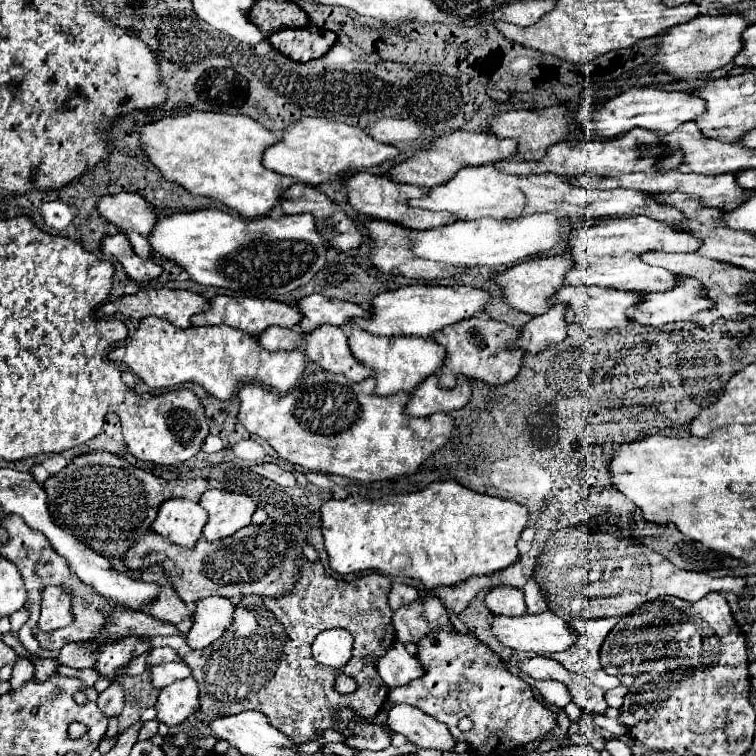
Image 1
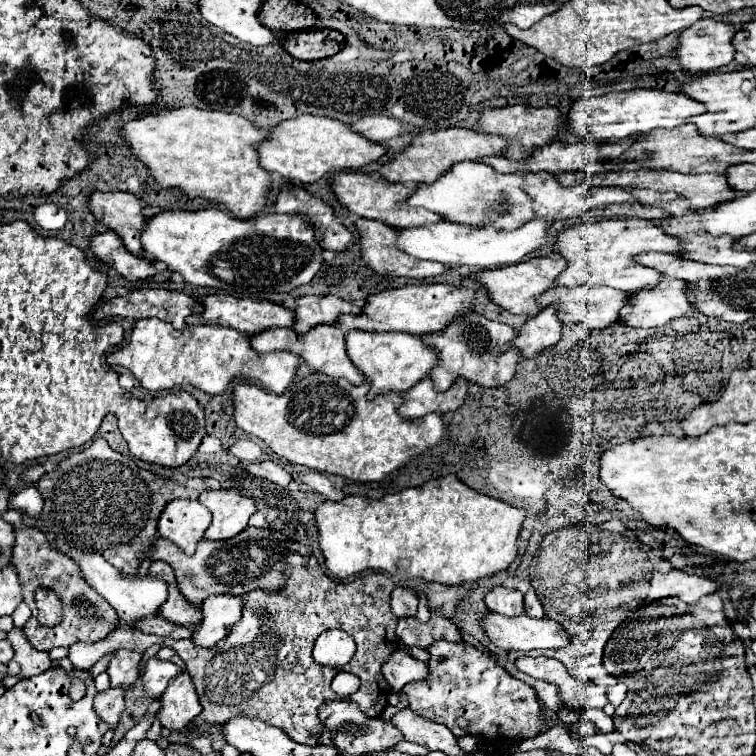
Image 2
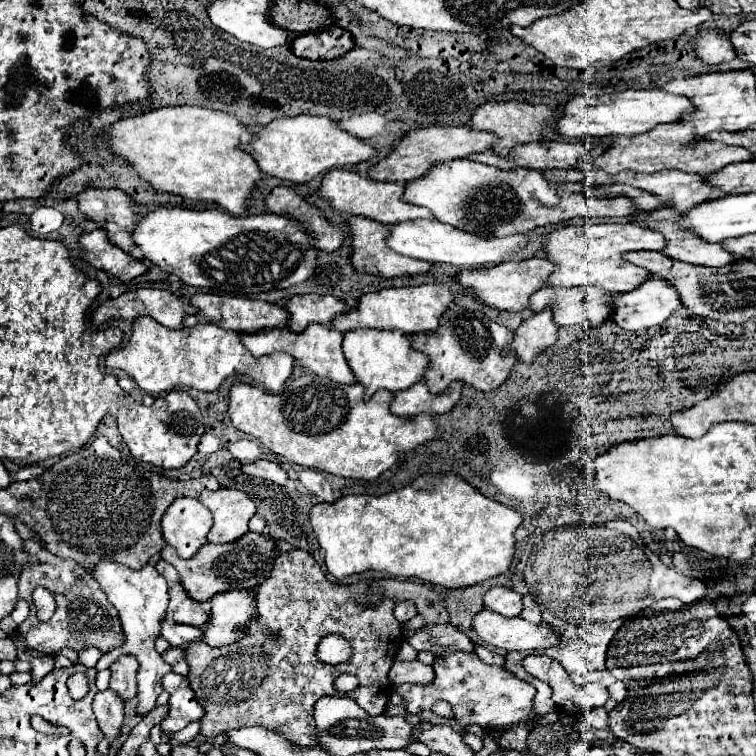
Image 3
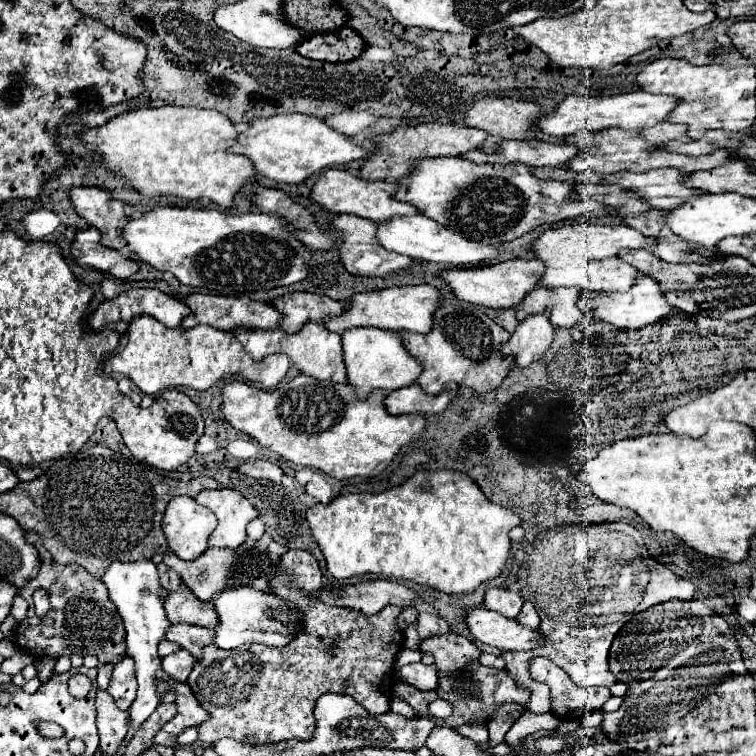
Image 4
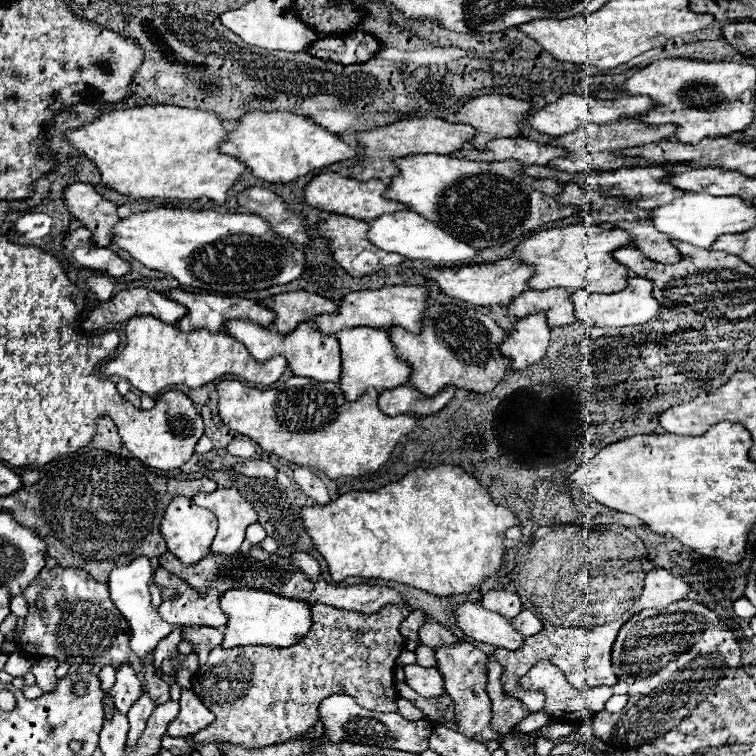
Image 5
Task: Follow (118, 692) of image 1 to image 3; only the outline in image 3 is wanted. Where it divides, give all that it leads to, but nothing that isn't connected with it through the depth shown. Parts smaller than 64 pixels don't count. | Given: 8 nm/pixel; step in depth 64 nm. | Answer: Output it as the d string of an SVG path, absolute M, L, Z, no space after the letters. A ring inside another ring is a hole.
M112 690L98 692L94 696L94 714L102 734L110 742L114 742L124 724L124 702L120 700L120 696Z

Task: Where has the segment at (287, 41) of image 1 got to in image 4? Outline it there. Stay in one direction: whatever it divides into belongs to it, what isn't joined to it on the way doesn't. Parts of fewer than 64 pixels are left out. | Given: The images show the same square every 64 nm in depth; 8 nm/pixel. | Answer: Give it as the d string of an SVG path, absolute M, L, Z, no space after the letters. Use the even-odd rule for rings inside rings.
M340 28L336 32L326 34L312 34L302 44L296 46L306 58L312 60L328 60L328 62L348 62L358 58L366 48L366 42L360 38L358 32L352 28Z

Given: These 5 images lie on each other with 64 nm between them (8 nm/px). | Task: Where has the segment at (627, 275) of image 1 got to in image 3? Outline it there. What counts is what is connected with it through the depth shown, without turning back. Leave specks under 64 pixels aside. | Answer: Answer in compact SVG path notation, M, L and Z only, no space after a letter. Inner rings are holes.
M636 222L556 228L542 244L546 258L556 264L556 272L548 278L548 286L598 286L610 294L630 292L648 280L650 272L622 260L622 254L628 250L662 250L664 244L666 242L660 232L640 228Z

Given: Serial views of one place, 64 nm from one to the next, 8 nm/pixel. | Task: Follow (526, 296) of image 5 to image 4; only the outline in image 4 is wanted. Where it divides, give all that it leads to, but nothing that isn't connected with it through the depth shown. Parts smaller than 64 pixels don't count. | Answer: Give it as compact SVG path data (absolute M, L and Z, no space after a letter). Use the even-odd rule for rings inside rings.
M534 288L528 292L526 300L522 300L516 310L522 310L526 314L540 314L544 310L550 310L550 322L554 326L570 328L574 324L580 324L584 314L576 306L576 300L582 290L578 288Z

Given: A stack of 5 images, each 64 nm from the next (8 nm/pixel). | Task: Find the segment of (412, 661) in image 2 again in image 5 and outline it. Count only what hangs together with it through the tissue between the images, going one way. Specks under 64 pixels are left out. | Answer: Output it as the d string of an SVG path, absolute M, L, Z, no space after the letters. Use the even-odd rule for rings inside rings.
M412 664L412 666L404 666L404 674L406 674L408 686L424 698L436 698L446 692L444 680L438 668L424 668L424 666Z

